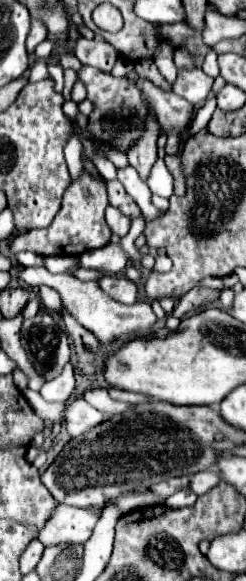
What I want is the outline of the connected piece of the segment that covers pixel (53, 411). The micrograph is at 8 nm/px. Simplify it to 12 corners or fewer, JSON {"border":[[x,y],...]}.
{"border":[[25,390],[31,408],[51,424],[61,424],[63,404],[45,402],[39,392]]}

